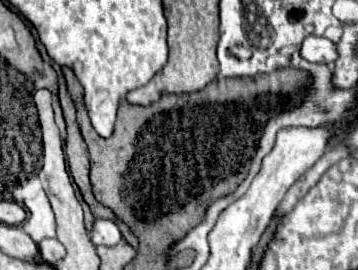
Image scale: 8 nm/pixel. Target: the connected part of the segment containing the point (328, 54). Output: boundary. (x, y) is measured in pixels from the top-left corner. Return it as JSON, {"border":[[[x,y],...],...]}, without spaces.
{"border":[[[308,35],[302,43],[302,49],[300,49],[300,55],[306,59],[306,61],[312,61],[312,63],[326,63],[326,65],[332,65],[336,61],[336,45],[326,39],[326,37],[316,37],[316,35]]]}

